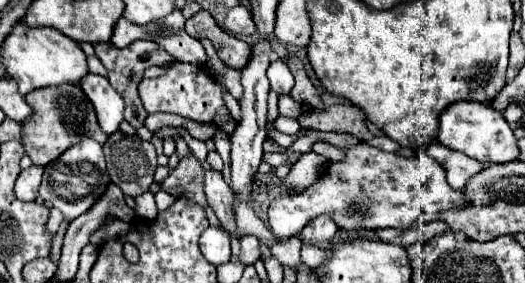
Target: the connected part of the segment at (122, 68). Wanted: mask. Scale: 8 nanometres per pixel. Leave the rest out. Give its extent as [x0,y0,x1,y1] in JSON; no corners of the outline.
[95,40,173,128]

